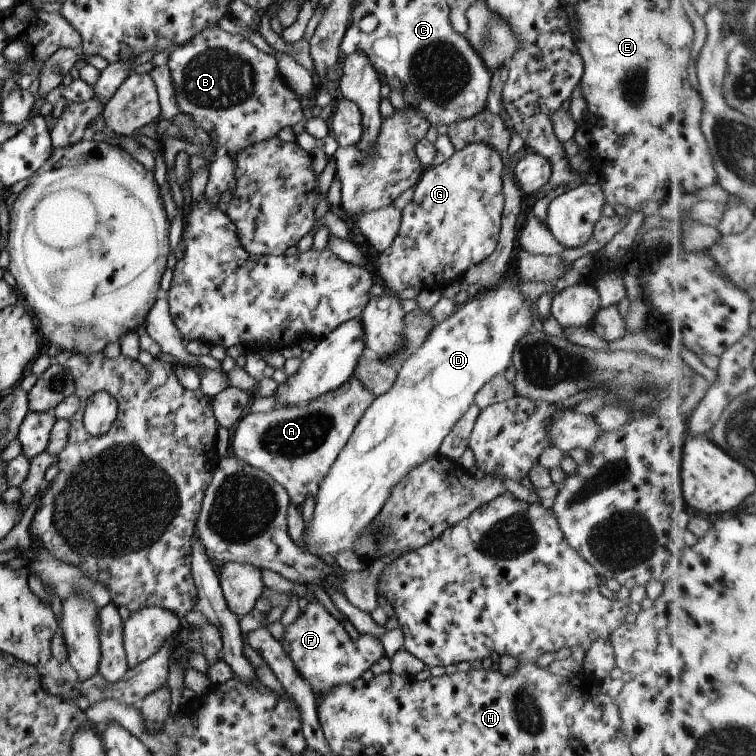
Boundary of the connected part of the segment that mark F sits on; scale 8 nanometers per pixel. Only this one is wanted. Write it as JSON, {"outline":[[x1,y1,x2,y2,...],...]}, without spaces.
{"outline":[[309,604,289,626,285,626,279,642,294,670,310,687,317,706,319,697,327,695,339,684,359,679,365,670,385,656,377,637,359,632,357,638,351,640,342,624,325,608,309,608]]}

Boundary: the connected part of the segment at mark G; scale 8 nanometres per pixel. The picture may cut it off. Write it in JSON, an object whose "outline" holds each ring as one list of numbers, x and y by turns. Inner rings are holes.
{"outline":[[482,141,470,143,441,164,424,169,412,189,411,202,400,210,400,226,393,243,375,256,372,267,375,279,396,294,406,287,440,288,445,282,460,280,471,266,490,256,497,245,504,206,503,172,502,154]]}

